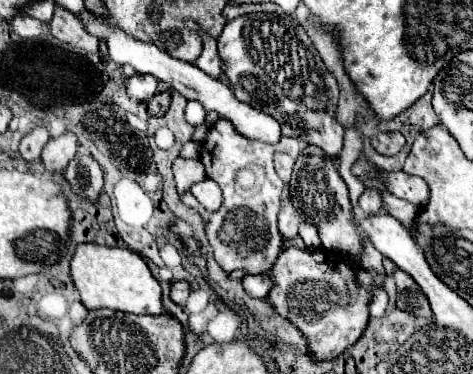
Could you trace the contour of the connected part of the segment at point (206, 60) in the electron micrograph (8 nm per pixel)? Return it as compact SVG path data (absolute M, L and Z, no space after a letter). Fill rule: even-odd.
M206 34L204 38L206 38L206 40L204 40L204 48L202 48L200 58L196 60L196 66L198 66L202 72L210 74L210 76L222 76L222 60L220 60L220 56L218 56L216 40L214 40L214 38L210 40L208 34Z

